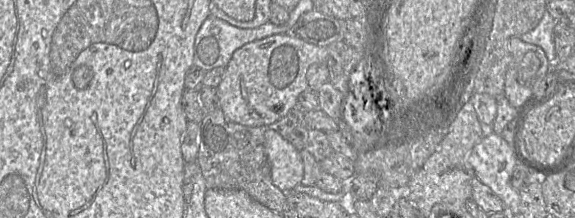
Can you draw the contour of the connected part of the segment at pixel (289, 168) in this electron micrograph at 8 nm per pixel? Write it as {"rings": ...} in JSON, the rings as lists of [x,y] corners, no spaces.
{"rings":[[[265,132],[265,150],[273,184],[289,193],[301,184],[304,167],[299,151],[278,132]]]}

